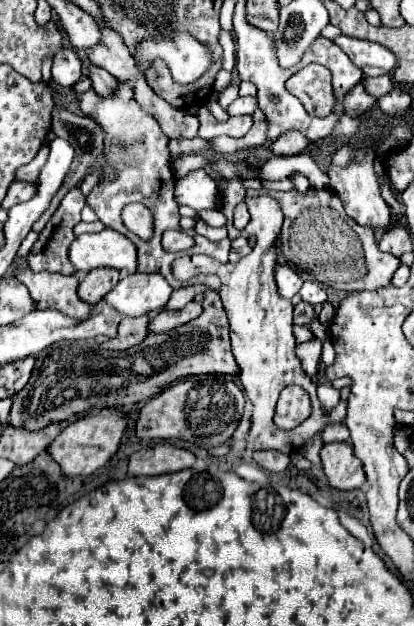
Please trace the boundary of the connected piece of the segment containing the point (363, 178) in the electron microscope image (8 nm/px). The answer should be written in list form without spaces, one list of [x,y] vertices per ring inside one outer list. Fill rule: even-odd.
[[[358,148],[358,158],[354,160],[354,164],[350,168],[332,168],[328,172],[330,188],[336,190],[336,194],[340,194],[346,214],[352,220],[356,220],[358,224],[370,226],[370,228],[384,228],[386,230],[392,226],[392,214],[390,214],[390,206],[380,196],[380,182],[378,182],[378,176],[376,176],[372,164],[374,164],[372,150]]]

